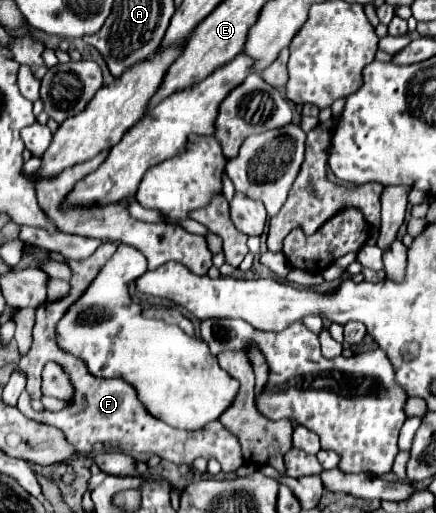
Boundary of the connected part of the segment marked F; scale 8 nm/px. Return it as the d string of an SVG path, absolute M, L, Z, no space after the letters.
M102 243L94 255L86 257L86 259L66 259L66 265L72 271L70 277L70 291L66 297L58 299L58 301L44 301L38 309L36 309L36 321L34 321L34 329L32 329L32 347L30 351L24 355L24 363L30 363L30 393L34 399L40 399L40 373L44 363L54 361L58 363L70 377L70 383L74 387L74 395L70 399L70 405L66 409L62 409L60 413L54 411L34 411L30 407L30 397L24 391L18 399L18 409L28 417L38 421L48 423L48 425L58 427L66 440L72 444L78 452L87 453L96 441L104 443L106 449L120 449L120 451L140 451L140 453L154 453L160 455L162 459L168 459L176 465L192 465L192 461L196 457L204 457L204 459L218 459L218 463L222 465L222 471L226 473L234 473L242 463L242 451L240 451L240 443L238 437L234 437L226 427L222 427L220 421L210 421L206 423L202 429L198 431L176 431L174 427L170 429L166 423L160 423L158 419L154 419L144 407L142 403L138 403L138 397L134 395L134 389L128 383L122 383L120 379L94 379L84 367L82 363L78 363L78 359L74 359L72 355L66 355L64 351L58 351L56 339L54 339L54 327L58 323L58 319L62 319L62 315L66 313L66 309L70 307L70 303L74 303L74 299L78 299L78 295L82 295L82 291L92 283L92 279L98 275L98 271L104 267L104 263L114 255L116 245L114 243Z

